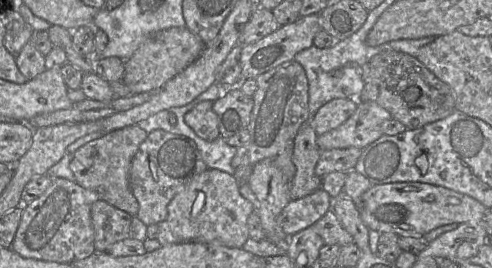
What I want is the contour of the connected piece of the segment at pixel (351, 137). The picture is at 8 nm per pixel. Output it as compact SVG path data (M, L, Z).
M359 102L355 112L337 128L317 137L321 151L356 147L363 149L384 135L391 114L375 102Z

